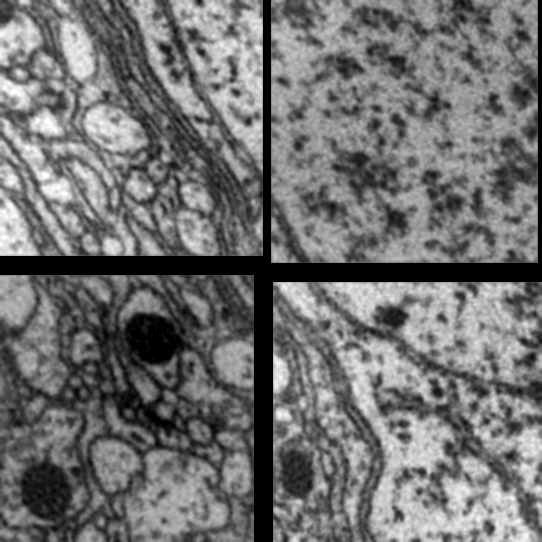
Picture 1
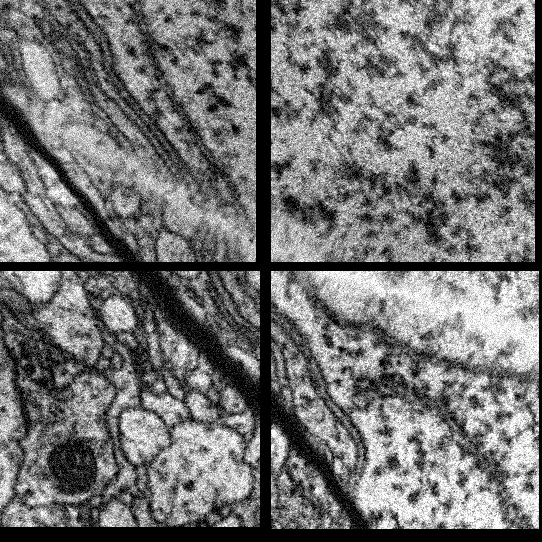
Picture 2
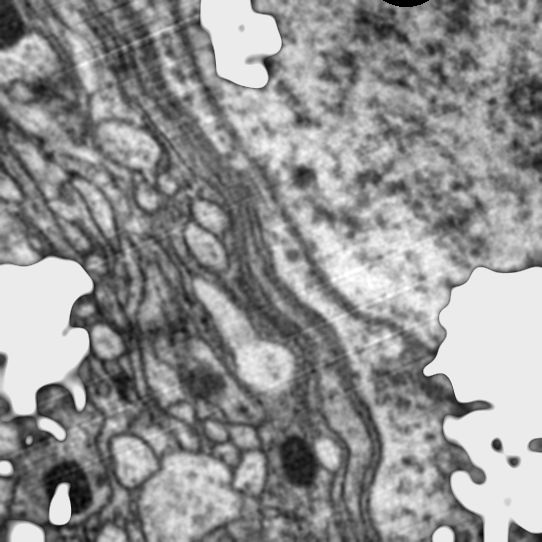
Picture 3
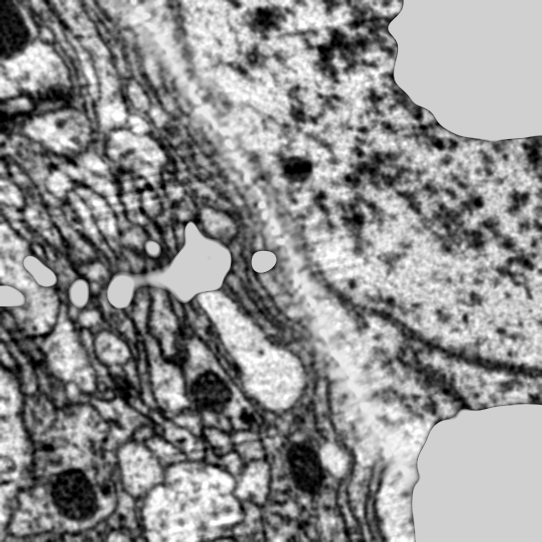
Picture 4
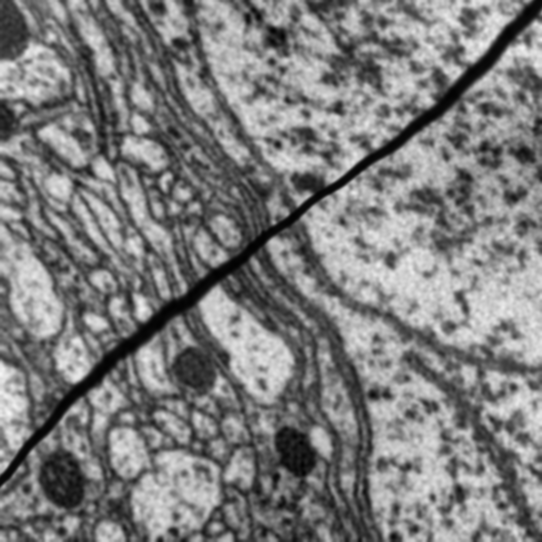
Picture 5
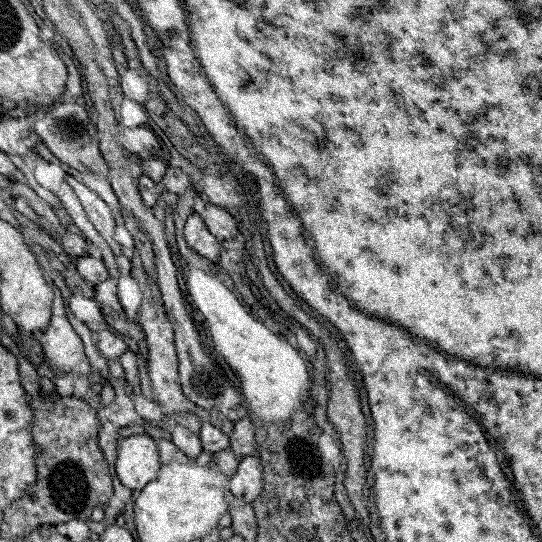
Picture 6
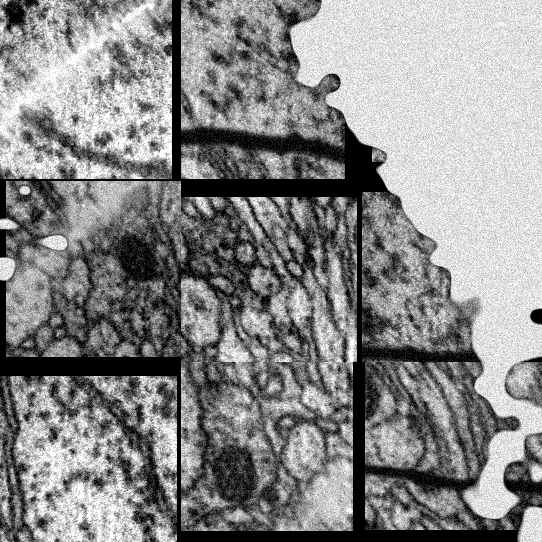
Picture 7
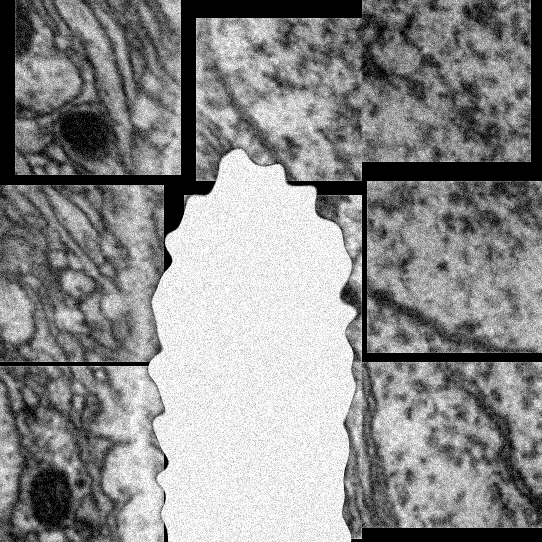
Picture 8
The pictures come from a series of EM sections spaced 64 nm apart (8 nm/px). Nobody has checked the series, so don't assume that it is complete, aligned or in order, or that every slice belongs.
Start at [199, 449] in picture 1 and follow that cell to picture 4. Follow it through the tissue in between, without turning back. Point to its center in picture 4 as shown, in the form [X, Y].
[232, 461]

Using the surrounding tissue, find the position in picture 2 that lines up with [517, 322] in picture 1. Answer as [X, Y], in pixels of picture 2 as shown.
[498, 304]

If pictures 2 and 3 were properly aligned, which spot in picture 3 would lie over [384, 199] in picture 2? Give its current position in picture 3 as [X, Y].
[404, 206]

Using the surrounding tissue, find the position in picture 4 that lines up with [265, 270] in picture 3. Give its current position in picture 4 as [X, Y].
[272, 276]

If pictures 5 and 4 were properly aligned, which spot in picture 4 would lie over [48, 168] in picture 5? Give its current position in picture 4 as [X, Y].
[45, 166]

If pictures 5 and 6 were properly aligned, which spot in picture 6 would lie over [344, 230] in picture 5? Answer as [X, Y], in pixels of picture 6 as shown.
[351, 238]

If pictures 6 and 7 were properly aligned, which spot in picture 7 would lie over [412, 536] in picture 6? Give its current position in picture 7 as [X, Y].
[54, 538]

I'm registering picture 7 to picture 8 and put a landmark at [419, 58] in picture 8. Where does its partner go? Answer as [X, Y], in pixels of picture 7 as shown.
[403, 300]

